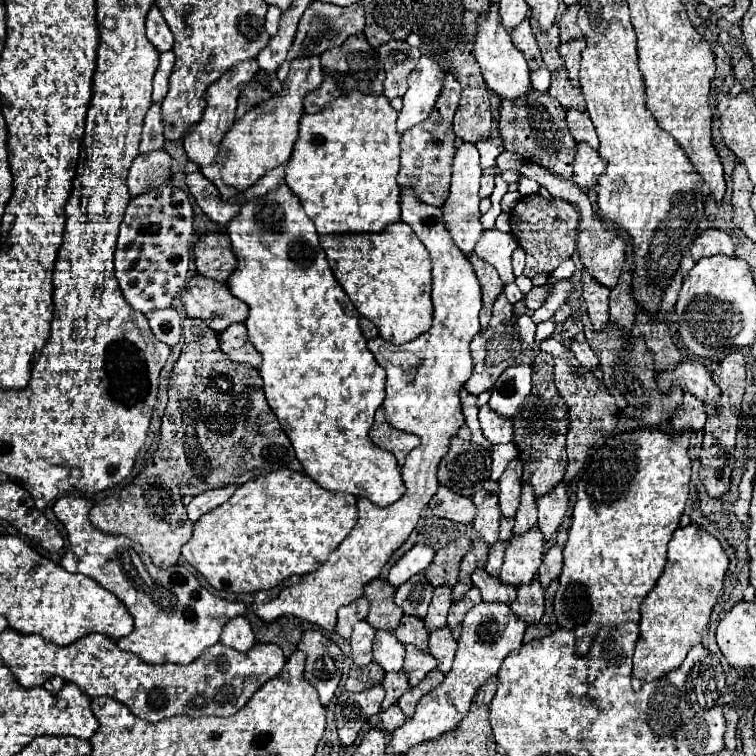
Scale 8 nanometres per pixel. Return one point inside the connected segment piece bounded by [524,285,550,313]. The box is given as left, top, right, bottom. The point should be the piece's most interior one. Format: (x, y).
(536, 297)

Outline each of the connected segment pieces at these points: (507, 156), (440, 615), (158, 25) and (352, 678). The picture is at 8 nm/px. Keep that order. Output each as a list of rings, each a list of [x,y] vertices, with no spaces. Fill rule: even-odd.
[[[503,151],[496,160],[497,167],[501,170],[518,170],[524,161],[520,161],[520,155],[510,151]]]
[[[446,585],[436,587],[428,615],[424,619],[428,631],[436,631],[440,627],[446,627],[446,615],[448,615],[450,605],[452,605],[452,589]]]
[[[156,5],[150,9],[148,19],[146,19],[146,35],[150,39],[150,43],[156,47],[158,53],[170,51],[174,45],[174,37],[162,17],[162,13],[156,9]]]
[[[370,663],[366,667],[354,665],[346,681],[346,691],[364,691],[376,683],[382,683],[382,679],[384,679],[384,669],[378,663]]]

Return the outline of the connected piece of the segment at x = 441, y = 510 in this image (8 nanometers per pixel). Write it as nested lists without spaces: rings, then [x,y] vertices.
[[[444,485],[430,499],[430,509],[436,517],[448,519],[454,523],[472,523],[476,515],[476,507],[470,497],[458,495]]]

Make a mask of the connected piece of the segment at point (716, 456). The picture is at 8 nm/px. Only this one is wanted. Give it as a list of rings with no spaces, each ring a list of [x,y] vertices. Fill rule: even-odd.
[[[732,351],[726,355],[718,369],[712,371],[714,383],[720,387],[720,397],[706,403],[706,425],[704,425],[704,439],[702,439],[702,451],[700,451],[700,481],[708,489],[712,497],[722,497],[730,489],[730,473],[734,467],[734,441],[736,441],[736,423],[742,403],[742,393],[746,385],[746,367],[744,357],[740,351]]]

